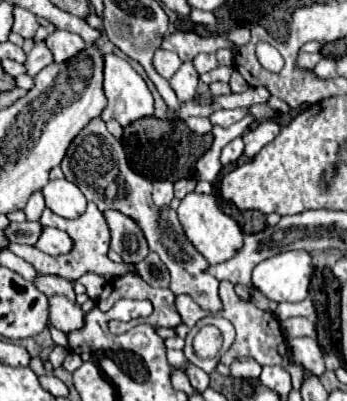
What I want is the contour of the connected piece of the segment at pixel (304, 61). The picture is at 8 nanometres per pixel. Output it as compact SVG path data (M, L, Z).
M299 53L297 67L299 69L313 69L319 59L321 59L321 53Z

